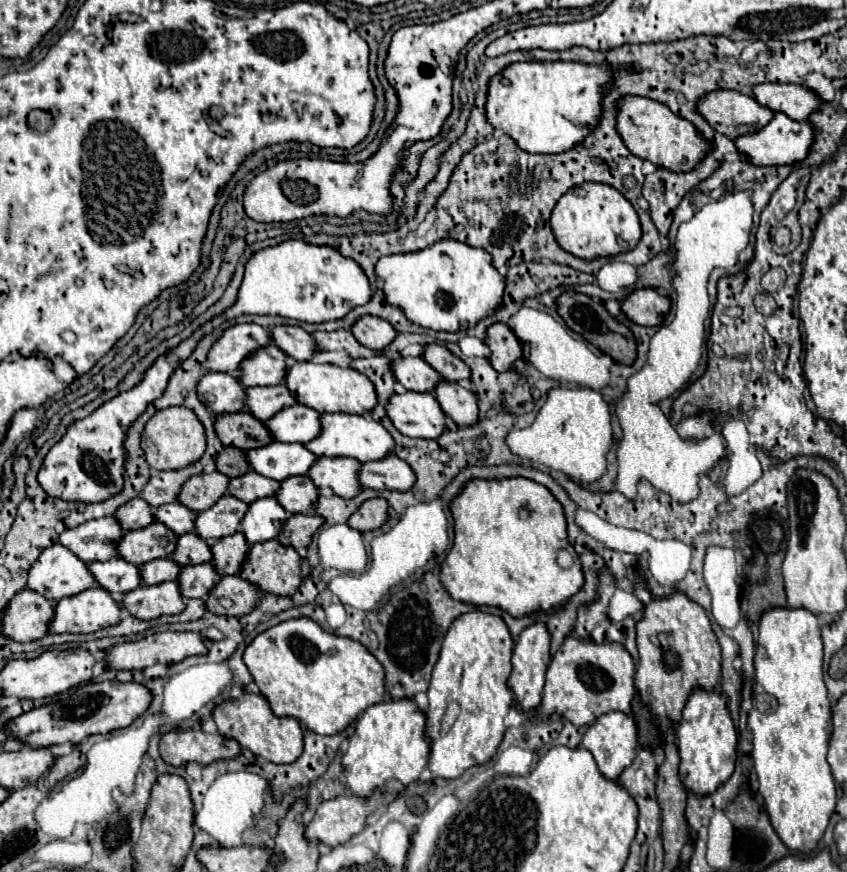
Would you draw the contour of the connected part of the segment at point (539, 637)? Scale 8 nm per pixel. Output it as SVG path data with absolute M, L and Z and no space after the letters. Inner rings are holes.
M534 622L534 624L526 626L522 630L522 634L516 638L514 656L512 656L514 670L510 674L508 686L514 692L514 702L524 710L536 708L540 704L542 688L544 688L544 674L546 674L546 668L548 668L548 662L550 662L550 640L552 640L552 636L550 636L544 622Z

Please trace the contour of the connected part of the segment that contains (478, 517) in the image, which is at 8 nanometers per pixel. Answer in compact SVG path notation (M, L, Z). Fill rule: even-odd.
M498 478L498 480L470 480L458 496L450 502L454 518L454 544L440 566L440 582L454 600L476 606L498 606L512 616L524 616L534 610L550 610L564 604L576 594L584 582L578 554L568 542L566 516L562 504L552 492L528 478ZM568 550L574 558L570 568L560 568L558 552Z

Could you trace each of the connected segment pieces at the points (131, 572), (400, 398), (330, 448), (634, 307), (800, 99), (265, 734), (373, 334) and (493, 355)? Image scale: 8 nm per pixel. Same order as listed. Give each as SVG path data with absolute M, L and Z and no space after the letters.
M114 556L108 562L90 562L90 574L94 576L96 584L110 594L126 594L140 586L140 572L138 566Z
M404 392L390 396L386 404L388 418L410 438L436 438L446 428L444 412L428 392Z
M320 414L320 434L304 444L312 454L316 456L350 456L360 462L370 462L370 460L380 460L386 454L394 450L394 440L392 436L370 416L360 416L360 414Z
M636 288L622 302L620 310L640 326L658 326L670 310L670 300L652 288Z
M766 82L754 86L752 92L760 106L770 108L772 112L782 112L792 120L806 120L812 110L820 106L820 98L806 86Z
M242 694L242 698L226 700L214 708L212 718L218 726L218 732L226 738L234 738L240 746L246 746L254 756L276 762L276 764L290 764L302 752L302 724L290 716L276 716L268 702L258 694Z
M362 316L358 322L352 324L350 332L360 344L376 352L384 350L396 336L394 328L386 320L380 320L376 316Z
M496 322L496 324L488 326L486 344L490 348L490 358L488 360L490 360L492 368L498 370L498 372L504 372L504 370L512 368L514 360L522 356L520 342L516 340L514 332L502 322Z

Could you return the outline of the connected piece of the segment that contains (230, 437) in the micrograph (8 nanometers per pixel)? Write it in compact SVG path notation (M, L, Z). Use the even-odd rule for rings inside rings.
M250 412L218 414L214 420L214 430L224 446L234 446L240 450L260 448L272 442L272 436L268 436L264 424L256 420Z

